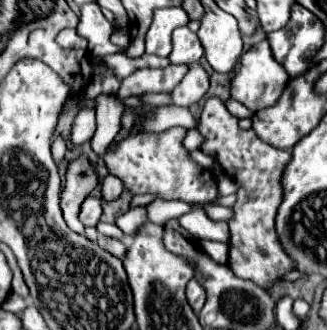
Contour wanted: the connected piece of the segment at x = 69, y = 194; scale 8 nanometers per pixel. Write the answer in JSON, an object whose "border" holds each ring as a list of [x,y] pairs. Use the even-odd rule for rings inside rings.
{"border":[[[79,157],[69,163],[67,177],[65,177],[63,191],[61,191],[61,209],[63,209],[65,223],[75,233],[85,231],[85,227],[81,225],[81,221],[77,217],[79,207],[85,201],[85,197],[97,187],[97,183],[99,183],[99,179],[95,175],[93,165],[87,161],[87,157]]]}

